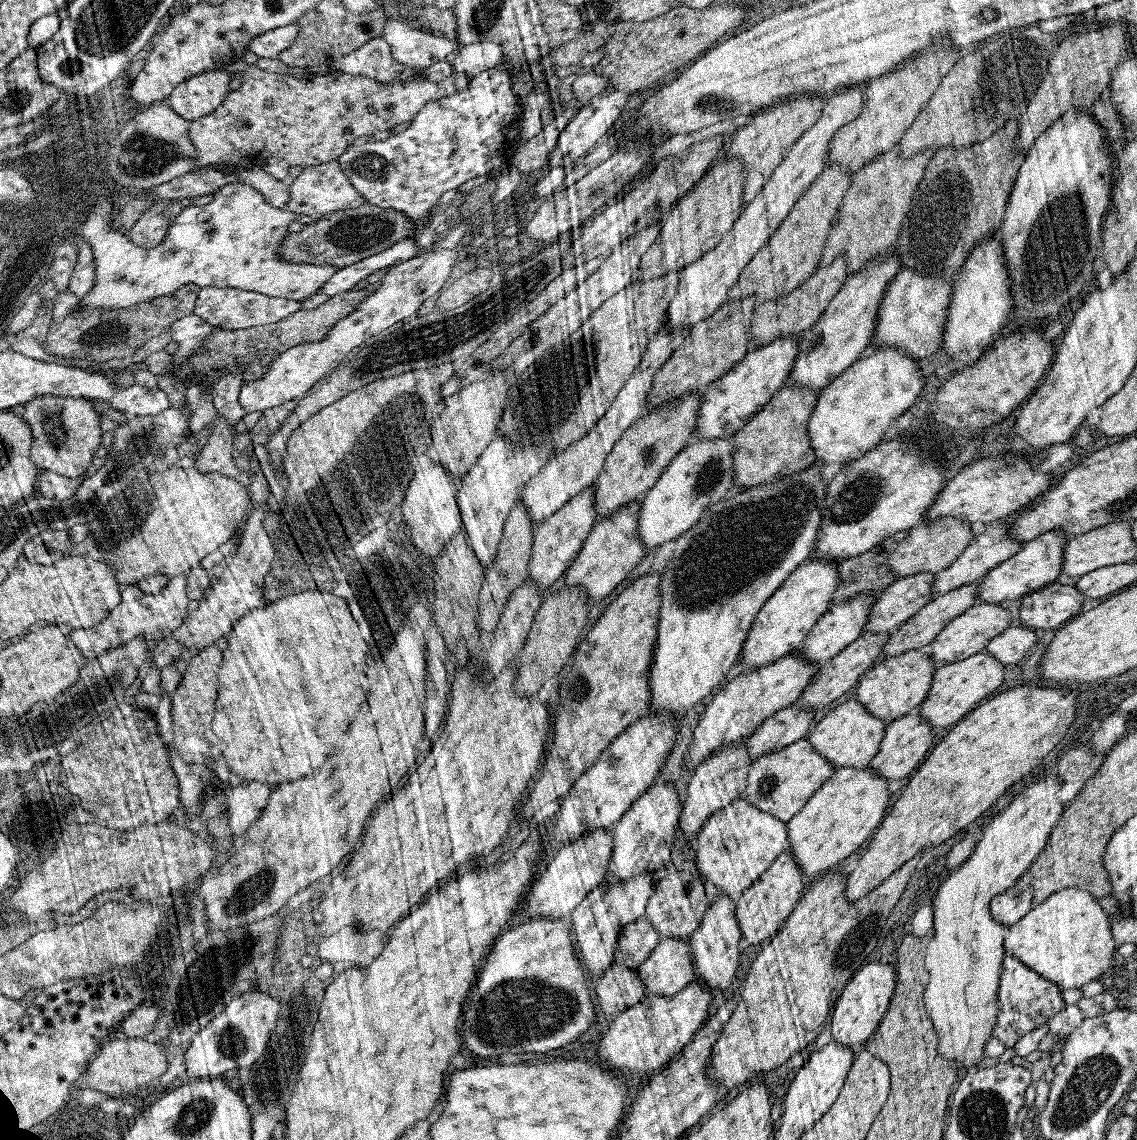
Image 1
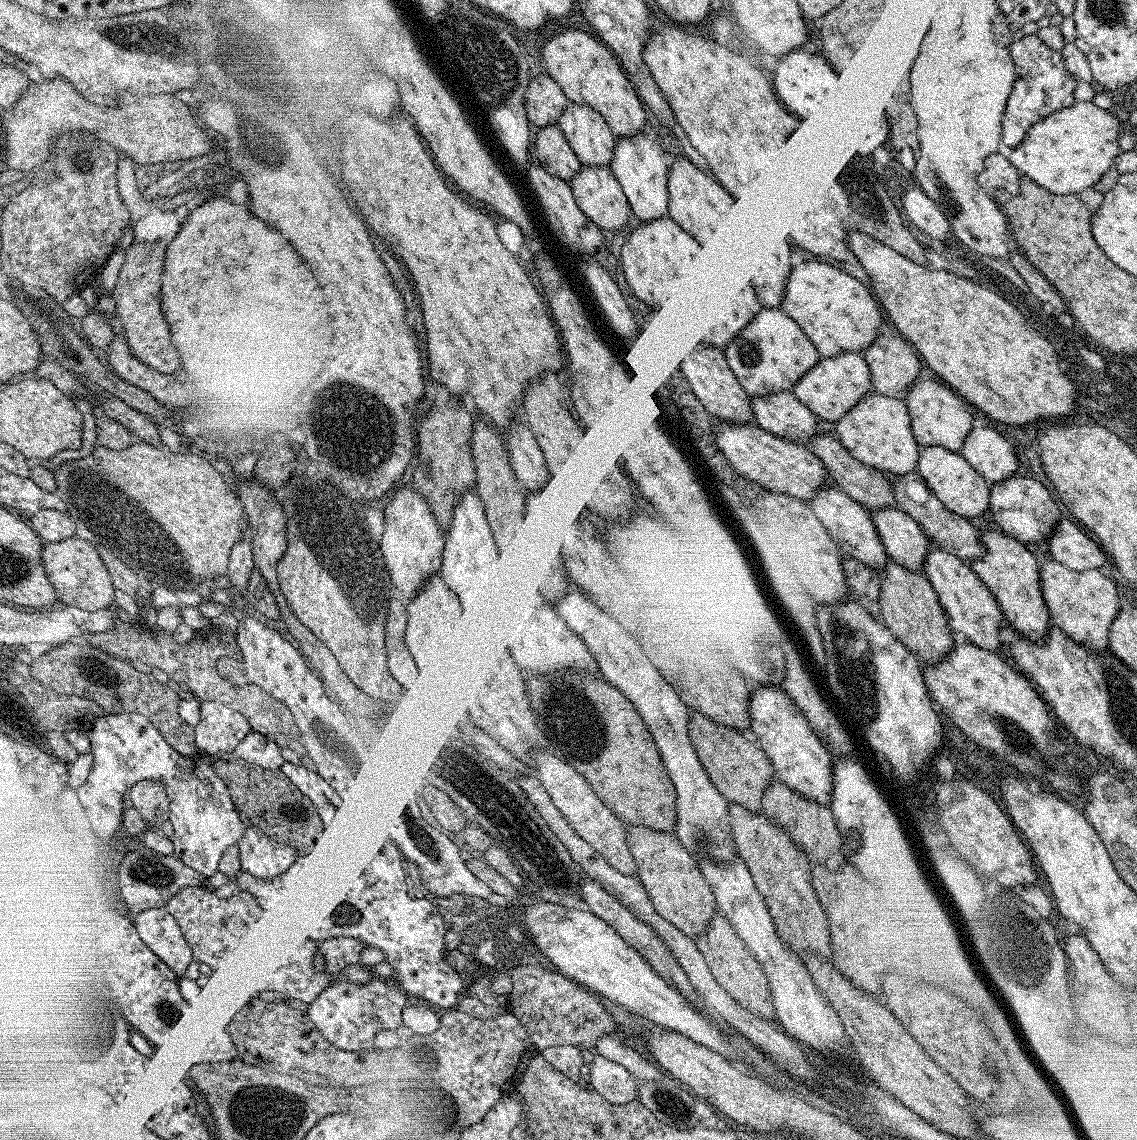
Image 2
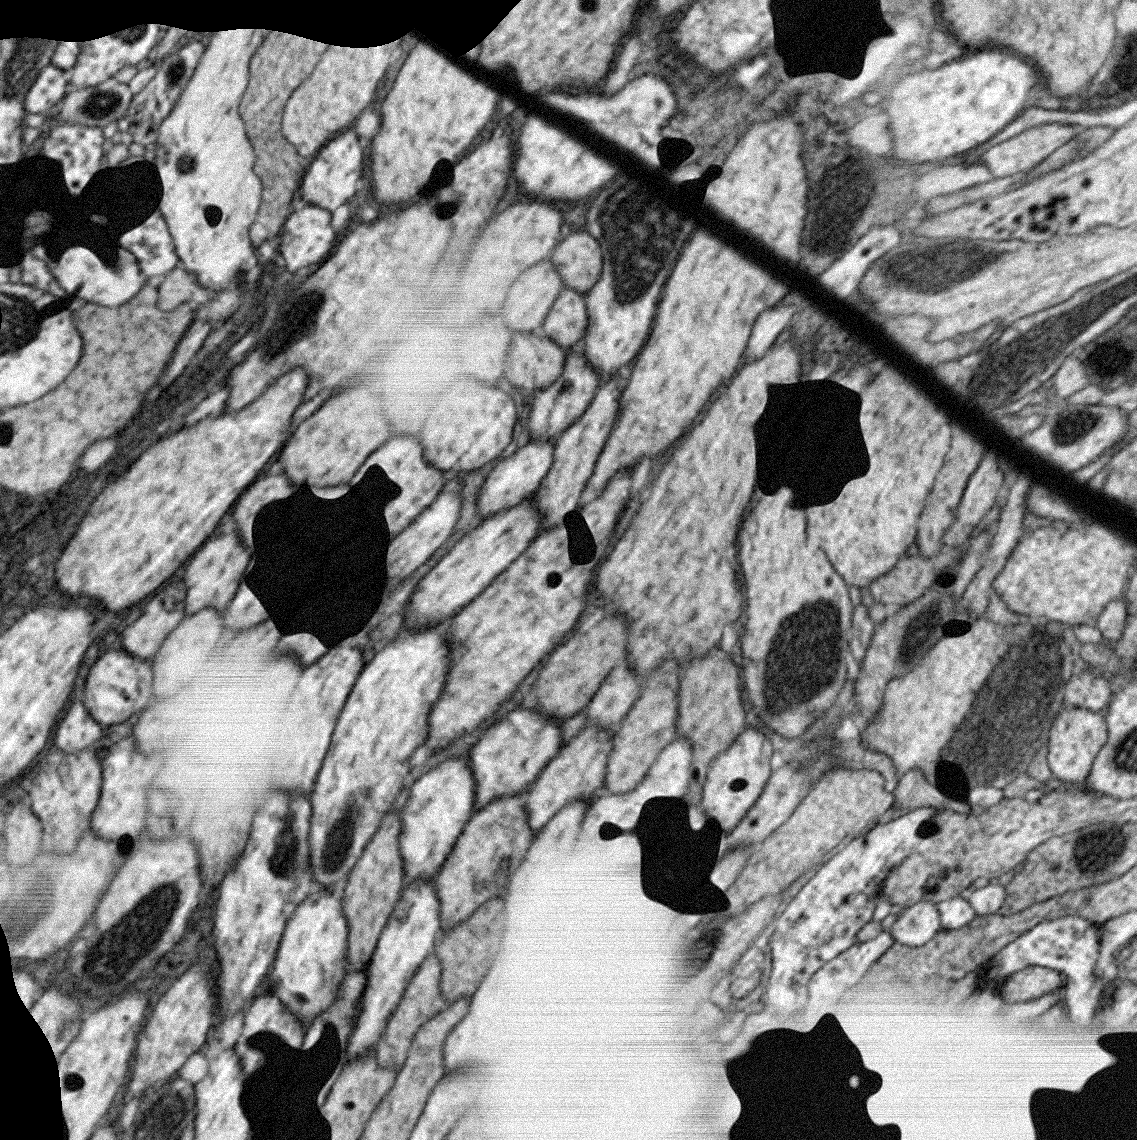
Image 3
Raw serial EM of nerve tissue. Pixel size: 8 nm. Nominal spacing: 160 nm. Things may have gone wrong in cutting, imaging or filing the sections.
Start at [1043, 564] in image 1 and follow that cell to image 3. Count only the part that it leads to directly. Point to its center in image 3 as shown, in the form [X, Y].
[128, 777]

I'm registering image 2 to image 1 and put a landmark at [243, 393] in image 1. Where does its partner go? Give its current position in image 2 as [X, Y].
[237, 634]

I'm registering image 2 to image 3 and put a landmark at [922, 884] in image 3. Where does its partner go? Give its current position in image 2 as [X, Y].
[244, 701]

